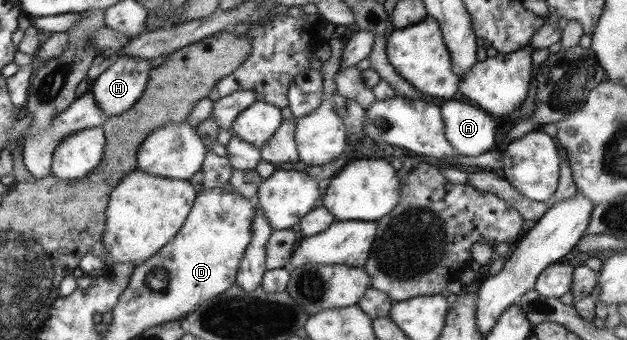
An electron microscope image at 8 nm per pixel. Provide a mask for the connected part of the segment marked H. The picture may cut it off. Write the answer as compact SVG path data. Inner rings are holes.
M117 56L106 71L91 81L90 92L106 119L123 115L138 102L150 80L150 70L147 58Z

